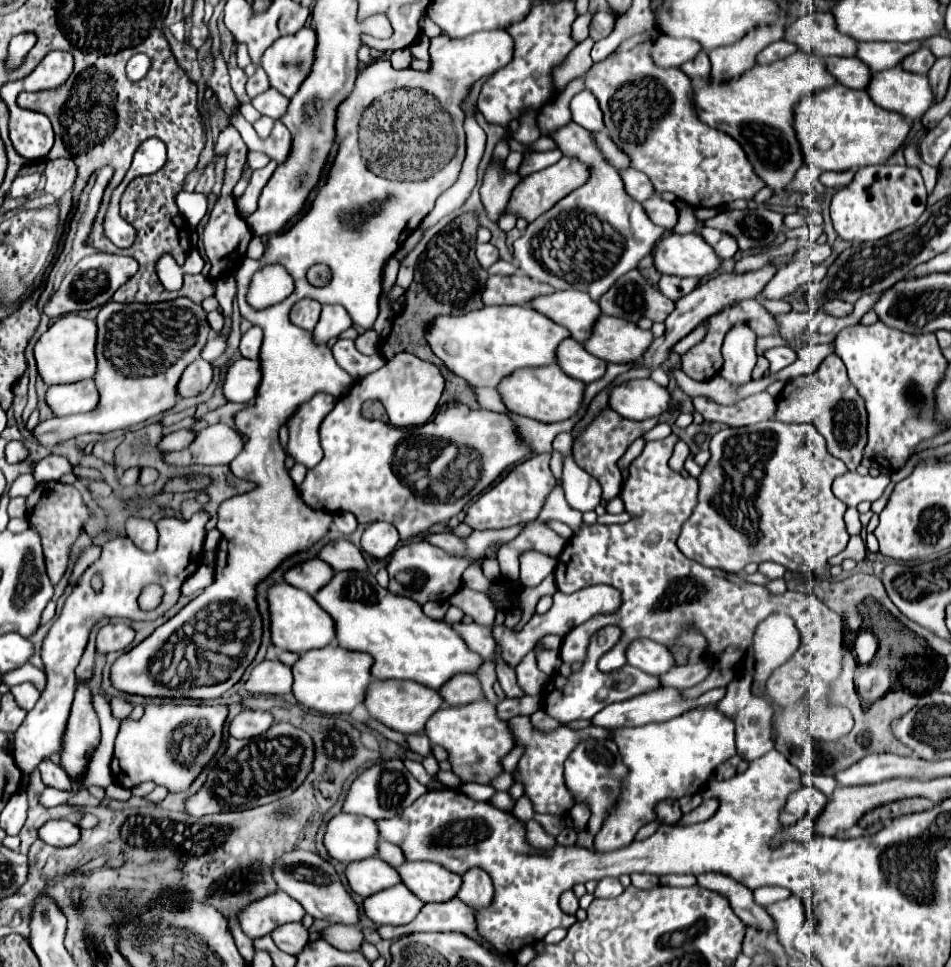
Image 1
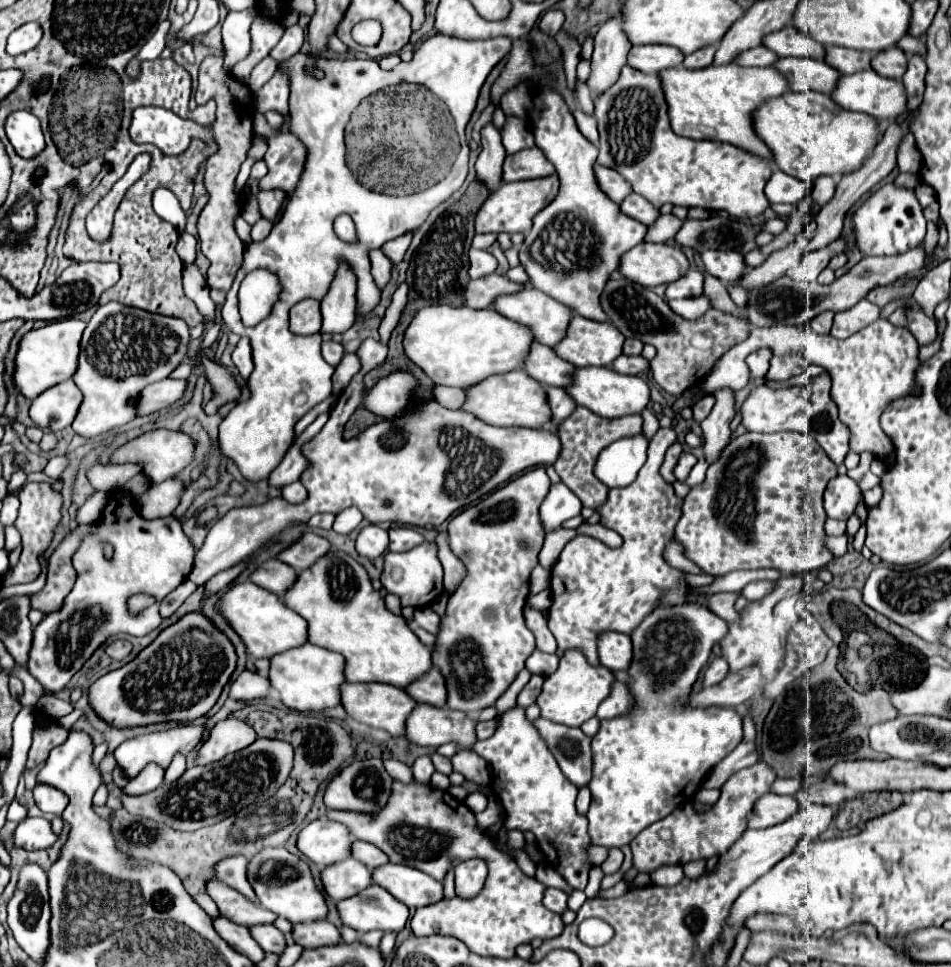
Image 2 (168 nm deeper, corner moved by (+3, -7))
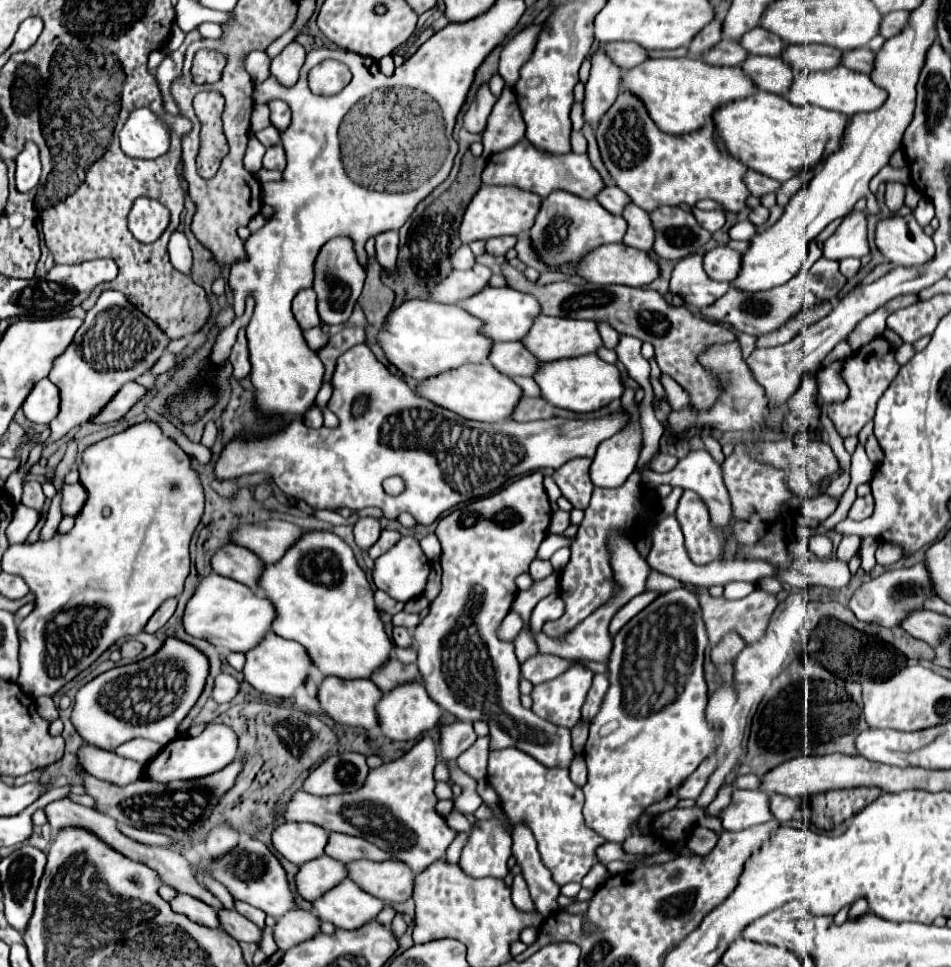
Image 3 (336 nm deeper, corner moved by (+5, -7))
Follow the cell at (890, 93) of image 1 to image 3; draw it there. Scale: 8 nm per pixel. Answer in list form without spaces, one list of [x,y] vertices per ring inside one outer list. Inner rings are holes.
[[[837,67],[837,71],[827,71],[827,73],[825,71],[799,73],[797,79],[793,81],[793,87],[789,87],[789,91],[783,97],[791,101],[793,105],[819,105],[823,109],[839,111],[845,115],[855,115],[861,111],[879,109],[885,103],[887,93],[881,87],[873,85],[869,75],[847,71],[847,67]]]

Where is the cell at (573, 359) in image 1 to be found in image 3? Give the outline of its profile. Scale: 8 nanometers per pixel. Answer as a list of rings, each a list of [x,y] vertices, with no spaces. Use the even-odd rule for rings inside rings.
[[[519,341],[511,343],[495,343],[489,351],[489,363],[501,371],[503,375],[517,377],[527,375],[531,377],[537,371],[537,359],[525,351],[525,347]]]

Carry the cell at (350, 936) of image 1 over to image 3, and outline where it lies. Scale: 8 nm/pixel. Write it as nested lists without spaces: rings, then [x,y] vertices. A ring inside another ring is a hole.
[[[305,909],[287,911],[283,917],[277,919],[273,927],[273,939],[279,949],[287,951],[289,947],[311,939],[319,933],[319,919],[315,913]]]

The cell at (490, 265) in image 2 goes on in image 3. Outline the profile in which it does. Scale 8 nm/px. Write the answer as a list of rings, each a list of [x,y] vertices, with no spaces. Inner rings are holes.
[[[461,245],[455,253],[453,253],[453,259],[451,259],[451,265],[453,269],[469,269],[475,265],[475,257],[471,253],[471,249],[467,245]]]

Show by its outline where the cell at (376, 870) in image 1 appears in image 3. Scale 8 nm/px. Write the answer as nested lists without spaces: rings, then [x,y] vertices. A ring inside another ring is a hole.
[[[321,855],[309,863],[299,865],[299,871],[295,875],[295,891],[299,897],[311,901],[321,897],[325,891],[335,887],[345,877],[347,869],[341,861]]]

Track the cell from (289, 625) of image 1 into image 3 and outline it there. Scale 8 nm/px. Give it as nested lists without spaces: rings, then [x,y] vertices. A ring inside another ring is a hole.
[[[209,573],[197,583],[195,593],[187,601],[183,613],[183,627],[191,637],[205,639],[215,647],[247,653],[263,639],[267,631],[271,631],[273,619],[275,609],[269,603],[269,599],[263,599],[263,595],[253,593],[247,585],[239,581],[217,573]]]

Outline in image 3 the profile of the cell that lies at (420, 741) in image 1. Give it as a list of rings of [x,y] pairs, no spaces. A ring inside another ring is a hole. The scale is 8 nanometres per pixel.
[[[447,763],[447,765],[450,767],[450,778],[463,789],[461,795],[455,799],[455,807],[461,813],[469,813],[469,815],[475,813],[479,809],[479,805],[483,803],[477,793],[477,781],[473,777],[469,777],[459,767],[455,767],[455,763]]]

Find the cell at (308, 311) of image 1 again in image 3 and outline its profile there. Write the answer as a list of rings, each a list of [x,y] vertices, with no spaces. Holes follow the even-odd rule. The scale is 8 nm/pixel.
[[[301,289],[293,299],[293,315],[301,329],[311,329],[319,325],[317,297],[313,289]]]

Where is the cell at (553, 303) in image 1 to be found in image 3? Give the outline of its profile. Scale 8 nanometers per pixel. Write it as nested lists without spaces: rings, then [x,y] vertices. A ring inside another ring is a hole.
[[[485,287],[485,291],[479,291],[477,295],[457,301],[455,305],[459,305],[461,309],[469,311],[473,317],[477,317],[483,325],[481,325],[481,333],[485,333],[487,339],[491,341],[519,341],[527,335],[527,331],[531,329],[533,319],[541,313],[539,311],[539,303],[535,297],[509,289],[509,287],[499,287],[499,289],[491,289]]]

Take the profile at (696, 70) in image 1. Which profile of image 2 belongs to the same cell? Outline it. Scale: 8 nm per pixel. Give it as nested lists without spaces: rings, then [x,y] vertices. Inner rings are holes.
[[[715,45],[703,47],[703,49],[699,49],[699,51],[691,53],[691,55],[687,55],[685,61],[683,61],[683,67],[685,67],[685,69],[705,69],[707,65],[713,63],[715,51],[717,51]]]

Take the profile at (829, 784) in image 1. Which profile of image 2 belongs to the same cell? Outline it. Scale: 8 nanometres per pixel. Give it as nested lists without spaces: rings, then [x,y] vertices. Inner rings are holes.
[[[803,777],[795,778],[777,778],[773,791],[779,795],[795,795],[797,791],[803,789]]]

